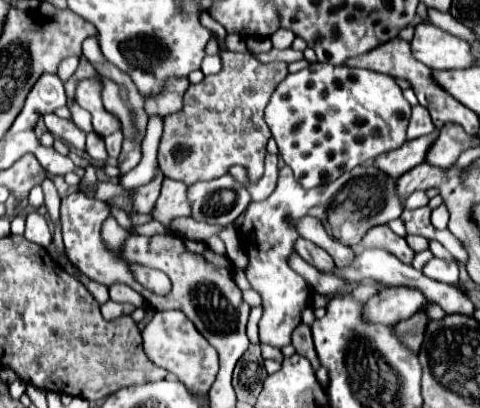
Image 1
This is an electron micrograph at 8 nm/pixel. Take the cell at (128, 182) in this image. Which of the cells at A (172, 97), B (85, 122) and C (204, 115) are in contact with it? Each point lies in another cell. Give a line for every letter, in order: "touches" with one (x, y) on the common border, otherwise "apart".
A: touches (156, 114)
B: apart
C: touches (159, 143)

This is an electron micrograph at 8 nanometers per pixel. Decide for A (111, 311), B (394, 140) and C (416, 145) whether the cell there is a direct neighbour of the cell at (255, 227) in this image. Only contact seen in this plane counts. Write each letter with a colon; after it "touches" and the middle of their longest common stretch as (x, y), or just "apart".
A: apart
B: touches (317, 185)
C: touches (384, 172)

